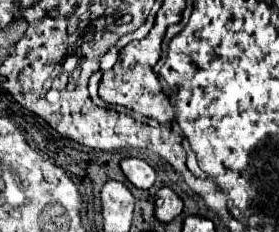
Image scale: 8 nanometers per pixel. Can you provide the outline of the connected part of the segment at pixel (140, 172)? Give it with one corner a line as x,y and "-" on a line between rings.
125,158
121,162
121,170
123,174
127,176
127,180
141,188
141,190
147,190
153,186
155,182
155,170
145,162
145,160
139,160
139,158

